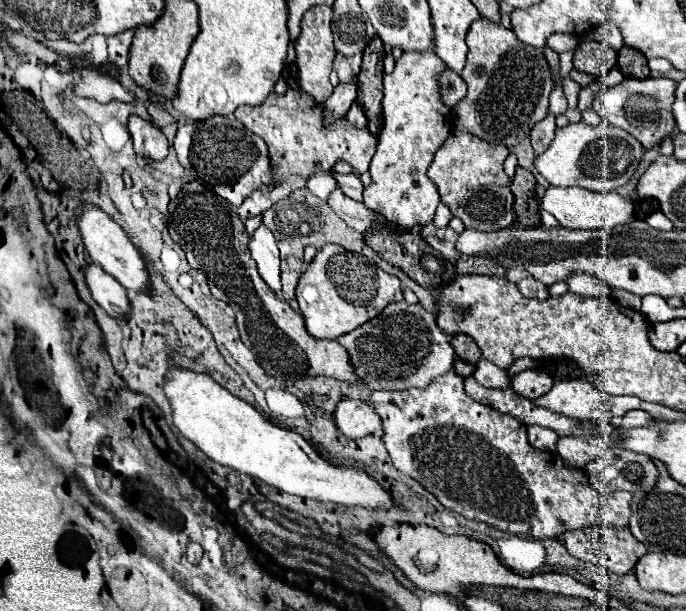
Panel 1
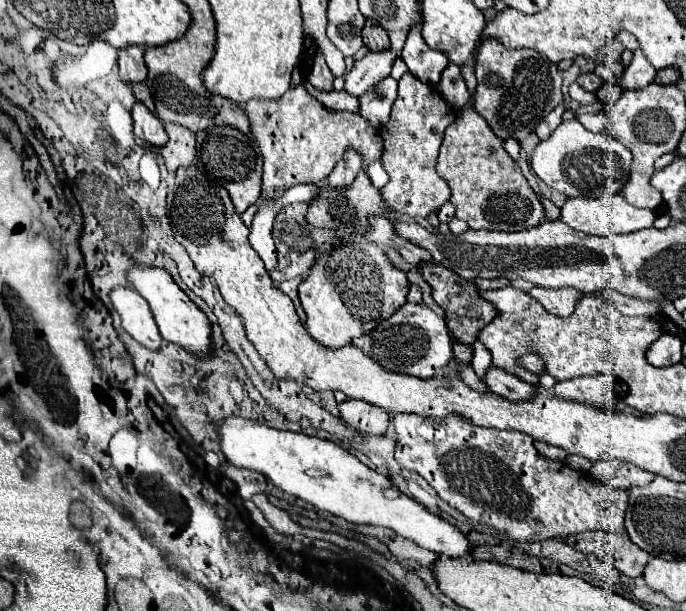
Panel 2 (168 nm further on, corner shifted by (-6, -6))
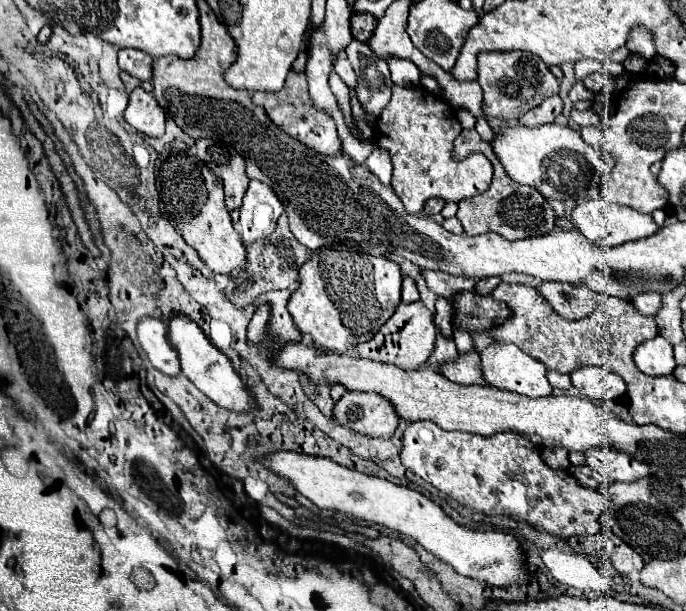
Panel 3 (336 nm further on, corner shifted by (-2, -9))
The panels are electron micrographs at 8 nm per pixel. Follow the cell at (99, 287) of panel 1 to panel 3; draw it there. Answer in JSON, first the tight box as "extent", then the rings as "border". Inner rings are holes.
{"extent":[136,316,180,376],"border":[[[144,316],[144,320],[138,322],[136,334],[140,340],[140,346],[148,354],[148,360],[154,368],[160,372],[166,372],[168,376],[180,374],[180,362],[178,354],[166,340],[166,324],[162,320],[154,320],[152,316]]]}

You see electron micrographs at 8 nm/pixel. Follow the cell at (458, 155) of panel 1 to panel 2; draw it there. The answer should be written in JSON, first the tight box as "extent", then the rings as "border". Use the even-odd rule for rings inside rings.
{"extent":[436,109,544,231],"border":[[[472,109],[460,111],[454,125],[446,129],[436,169],[452,189],[450,203],[456,207],[456,217],[466,221],[470,229],[524,231],[544,219],[540,197],[524,179],[518,163],[502,149],[502,141],[492,133],[484,117]]]}

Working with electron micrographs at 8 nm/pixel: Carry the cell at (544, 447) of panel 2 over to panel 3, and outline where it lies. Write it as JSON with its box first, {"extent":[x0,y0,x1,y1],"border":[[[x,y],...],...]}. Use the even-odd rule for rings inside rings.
{"extent":[540,448,570,470],"border":[[[542,448],[540,456],[554,470],[566,470],[570,466],[568,450],[566,448]]]}

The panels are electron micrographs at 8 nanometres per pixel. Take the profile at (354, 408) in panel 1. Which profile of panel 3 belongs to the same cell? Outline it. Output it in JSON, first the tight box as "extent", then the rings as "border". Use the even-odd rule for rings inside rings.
{"extent":[334,392,398,438],"border":[[[346,392],[334,406],[334,418],[342,426],[372,438],[390,438],[398,424],[394,406],[368,392]]]}

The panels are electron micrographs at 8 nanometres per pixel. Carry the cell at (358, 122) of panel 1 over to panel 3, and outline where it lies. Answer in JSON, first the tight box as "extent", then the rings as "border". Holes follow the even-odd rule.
{"extent":[344,40,392,120],"border":[[[352,40],[344,52],[358,74],[358,82],[356,82],[358,100],[364,112],[374,120],[382,114],[382,108],[386,108],[386,104],[390,102],[392,80],[390,80],[388,64],[378,60],[372,54],[370,46],[358,40]]]}

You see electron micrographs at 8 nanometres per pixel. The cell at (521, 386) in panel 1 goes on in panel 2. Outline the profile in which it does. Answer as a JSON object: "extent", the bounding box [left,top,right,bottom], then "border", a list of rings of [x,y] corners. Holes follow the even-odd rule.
{"extent":[482,365,536,401],"border":[[[490,365],[482,377],[482,381],[486,383],[486,387],[492,391],[492,393],[498,393],[506,399],[512,399],[512,401],[524,401],[524,399],[530,399],[532,393],[536,391],[532,385],[524,383],[522,379],[518,379],[516,375],[512,373],[506,373],[504,369],[496,367],[496,365]]]}

